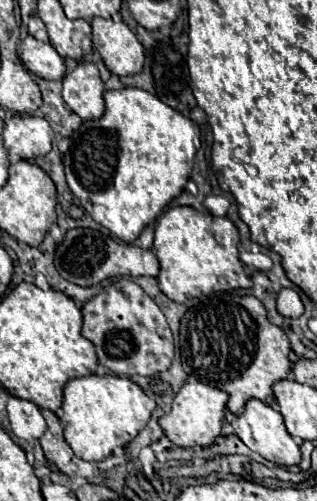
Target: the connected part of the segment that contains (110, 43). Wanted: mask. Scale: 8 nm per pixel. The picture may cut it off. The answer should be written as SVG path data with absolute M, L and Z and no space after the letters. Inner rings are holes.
M94 17L92 43L114 75L136 75L144 65L144 49L130 27L120 21Z

